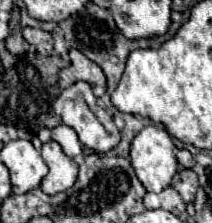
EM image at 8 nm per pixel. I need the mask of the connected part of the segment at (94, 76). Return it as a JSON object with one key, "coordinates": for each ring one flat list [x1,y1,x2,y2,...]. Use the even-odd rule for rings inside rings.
{"coordinates":[[77,49,69,50,69,58,71,63,68,67,59,72,59,78,66,81,69,85,77,82,89,82,89,84,99,84,105,86,105,74,103,70,95,64,89,62,89,58,85,58,85,54,81,54]]}

